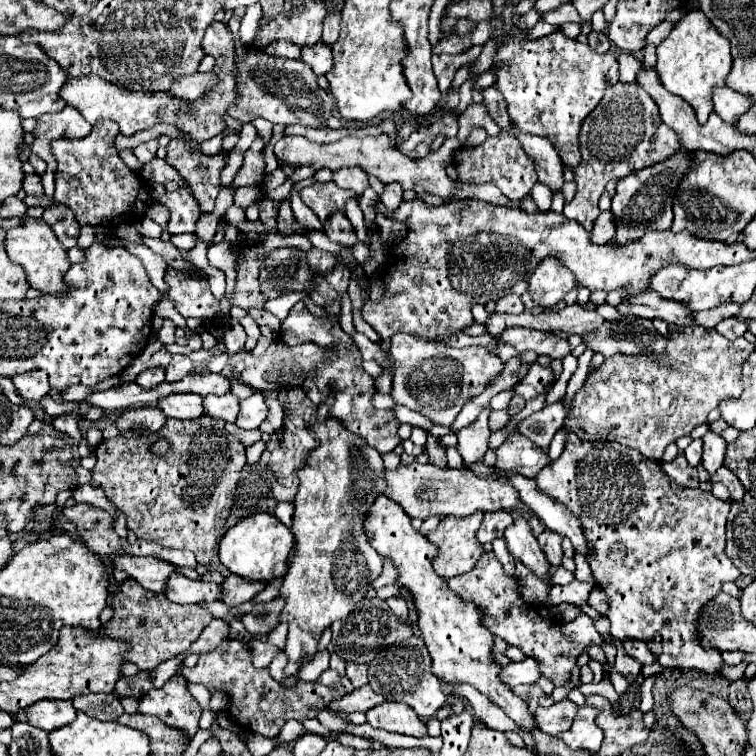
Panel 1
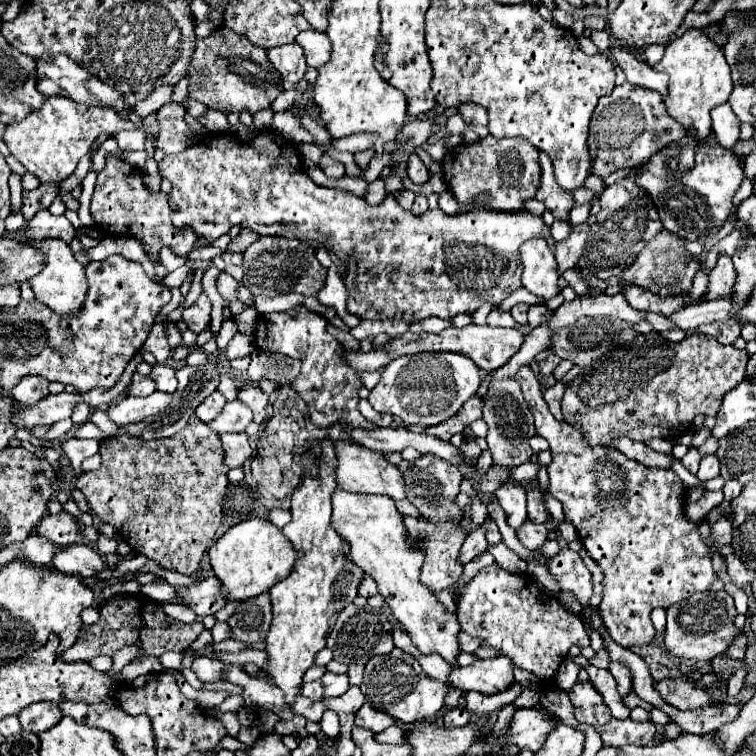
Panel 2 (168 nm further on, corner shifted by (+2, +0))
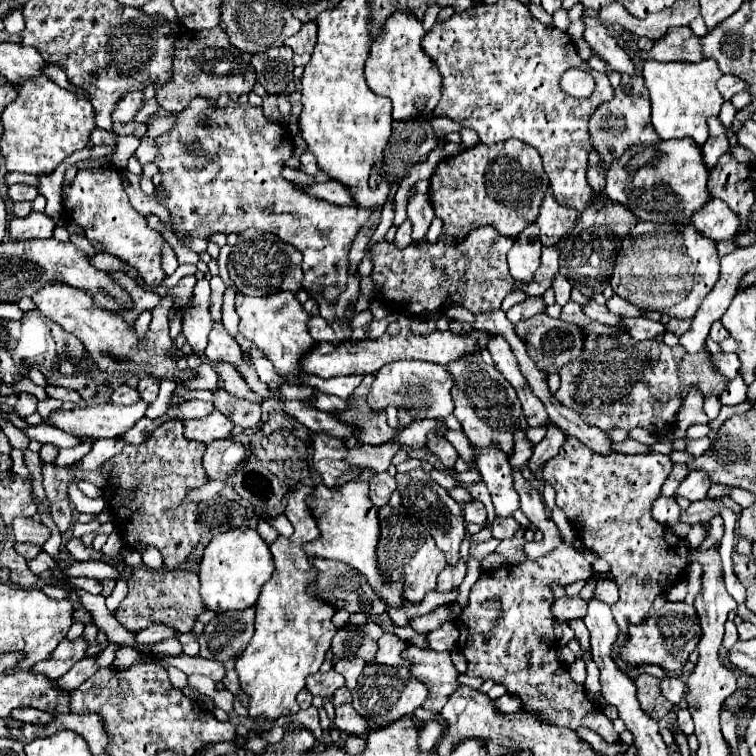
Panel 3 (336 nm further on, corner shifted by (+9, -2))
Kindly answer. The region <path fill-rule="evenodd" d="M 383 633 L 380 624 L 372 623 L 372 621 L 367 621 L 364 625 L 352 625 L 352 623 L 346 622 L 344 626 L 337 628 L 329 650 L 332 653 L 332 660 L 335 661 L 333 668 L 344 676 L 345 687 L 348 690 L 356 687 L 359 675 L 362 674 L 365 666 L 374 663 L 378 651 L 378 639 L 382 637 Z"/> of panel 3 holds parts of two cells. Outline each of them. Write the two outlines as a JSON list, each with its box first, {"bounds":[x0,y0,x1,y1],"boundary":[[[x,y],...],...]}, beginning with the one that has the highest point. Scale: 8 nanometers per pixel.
[{"bounds":[329,621,384,664],"boundary":[[[367,621],[364,625],[346,622],[337,628],[329,645],[332,660],[363,660],[365,664],[374,663],[378,651],[378,639],[384,633],[380,624]]]},{"bounds":[333,660,366,690],"boundary":[[[337,660],[333,668],[344,676],[345,687],[348,690],[353,690],[365,666],[366,664],[363,660]]]}]

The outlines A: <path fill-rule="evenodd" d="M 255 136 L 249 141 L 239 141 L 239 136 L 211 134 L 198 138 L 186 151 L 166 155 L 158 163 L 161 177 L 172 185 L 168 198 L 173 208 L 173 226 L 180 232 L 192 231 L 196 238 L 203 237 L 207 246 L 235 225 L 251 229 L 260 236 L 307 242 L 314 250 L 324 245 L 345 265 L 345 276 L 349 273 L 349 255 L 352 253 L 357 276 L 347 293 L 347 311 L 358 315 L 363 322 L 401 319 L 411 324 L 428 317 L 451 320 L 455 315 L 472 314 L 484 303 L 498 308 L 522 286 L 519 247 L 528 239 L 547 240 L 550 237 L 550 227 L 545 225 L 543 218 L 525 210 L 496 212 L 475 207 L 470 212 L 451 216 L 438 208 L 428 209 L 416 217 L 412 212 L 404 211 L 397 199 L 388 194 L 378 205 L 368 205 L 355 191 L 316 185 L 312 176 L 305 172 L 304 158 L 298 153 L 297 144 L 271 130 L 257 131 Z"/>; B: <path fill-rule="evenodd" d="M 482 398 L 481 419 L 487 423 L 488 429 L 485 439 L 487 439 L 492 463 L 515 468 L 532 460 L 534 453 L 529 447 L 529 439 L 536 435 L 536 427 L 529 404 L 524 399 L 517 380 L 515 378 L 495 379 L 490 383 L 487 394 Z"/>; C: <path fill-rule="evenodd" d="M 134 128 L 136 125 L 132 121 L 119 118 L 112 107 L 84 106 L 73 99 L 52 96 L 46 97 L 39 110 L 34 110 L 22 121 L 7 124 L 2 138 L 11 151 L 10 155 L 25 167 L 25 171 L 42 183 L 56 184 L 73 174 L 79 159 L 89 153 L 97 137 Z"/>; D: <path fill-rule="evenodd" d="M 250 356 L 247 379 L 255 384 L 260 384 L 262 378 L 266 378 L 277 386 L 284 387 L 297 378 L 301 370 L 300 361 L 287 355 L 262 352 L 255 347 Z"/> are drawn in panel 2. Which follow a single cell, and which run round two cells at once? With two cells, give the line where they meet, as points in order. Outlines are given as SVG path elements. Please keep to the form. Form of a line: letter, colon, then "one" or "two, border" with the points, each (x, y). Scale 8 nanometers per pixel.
A: one
B: one
C: one
D: one

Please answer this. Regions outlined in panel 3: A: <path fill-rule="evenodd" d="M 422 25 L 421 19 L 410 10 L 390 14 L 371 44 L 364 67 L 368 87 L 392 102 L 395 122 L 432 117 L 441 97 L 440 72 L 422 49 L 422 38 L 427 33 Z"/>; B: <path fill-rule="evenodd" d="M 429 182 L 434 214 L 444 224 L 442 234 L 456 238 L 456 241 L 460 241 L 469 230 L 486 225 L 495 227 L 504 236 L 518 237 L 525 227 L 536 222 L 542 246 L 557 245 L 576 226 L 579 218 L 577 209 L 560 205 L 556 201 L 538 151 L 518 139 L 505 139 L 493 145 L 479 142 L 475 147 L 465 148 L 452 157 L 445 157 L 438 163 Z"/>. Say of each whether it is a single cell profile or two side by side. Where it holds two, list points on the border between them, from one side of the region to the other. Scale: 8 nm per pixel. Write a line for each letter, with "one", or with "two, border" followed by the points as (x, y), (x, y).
A: one
B: two, border (549, 188), (540, 201), (535, 221)

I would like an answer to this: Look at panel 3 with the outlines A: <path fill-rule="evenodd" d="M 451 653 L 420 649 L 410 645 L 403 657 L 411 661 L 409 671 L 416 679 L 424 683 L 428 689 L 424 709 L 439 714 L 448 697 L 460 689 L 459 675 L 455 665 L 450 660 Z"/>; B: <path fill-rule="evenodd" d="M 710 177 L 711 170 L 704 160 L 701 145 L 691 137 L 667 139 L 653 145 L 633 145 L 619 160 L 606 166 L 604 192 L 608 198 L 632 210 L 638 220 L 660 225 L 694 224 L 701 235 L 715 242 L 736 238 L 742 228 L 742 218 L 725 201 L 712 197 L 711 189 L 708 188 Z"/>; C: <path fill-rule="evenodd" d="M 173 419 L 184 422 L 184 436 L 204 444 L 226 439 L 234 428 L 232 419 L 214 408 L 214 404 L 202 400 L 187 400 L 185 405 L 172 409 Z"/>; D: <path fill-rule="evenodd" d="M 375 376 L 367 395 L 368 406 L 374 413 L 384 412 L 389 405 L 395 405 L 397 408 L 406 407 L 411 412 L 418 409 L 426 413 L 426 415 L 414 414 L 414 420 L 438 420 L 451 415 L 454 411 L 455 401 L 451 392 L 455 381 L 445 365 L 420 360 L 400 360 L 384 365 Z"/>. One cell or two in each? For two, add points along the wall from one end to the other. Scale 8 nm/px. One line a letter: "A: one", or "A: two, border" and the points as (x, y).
A: one
B: two, border (713, 198), (691, 218), (693, 223)
C: two, border (215, 408), (206, 416), (183, 421)
D: one

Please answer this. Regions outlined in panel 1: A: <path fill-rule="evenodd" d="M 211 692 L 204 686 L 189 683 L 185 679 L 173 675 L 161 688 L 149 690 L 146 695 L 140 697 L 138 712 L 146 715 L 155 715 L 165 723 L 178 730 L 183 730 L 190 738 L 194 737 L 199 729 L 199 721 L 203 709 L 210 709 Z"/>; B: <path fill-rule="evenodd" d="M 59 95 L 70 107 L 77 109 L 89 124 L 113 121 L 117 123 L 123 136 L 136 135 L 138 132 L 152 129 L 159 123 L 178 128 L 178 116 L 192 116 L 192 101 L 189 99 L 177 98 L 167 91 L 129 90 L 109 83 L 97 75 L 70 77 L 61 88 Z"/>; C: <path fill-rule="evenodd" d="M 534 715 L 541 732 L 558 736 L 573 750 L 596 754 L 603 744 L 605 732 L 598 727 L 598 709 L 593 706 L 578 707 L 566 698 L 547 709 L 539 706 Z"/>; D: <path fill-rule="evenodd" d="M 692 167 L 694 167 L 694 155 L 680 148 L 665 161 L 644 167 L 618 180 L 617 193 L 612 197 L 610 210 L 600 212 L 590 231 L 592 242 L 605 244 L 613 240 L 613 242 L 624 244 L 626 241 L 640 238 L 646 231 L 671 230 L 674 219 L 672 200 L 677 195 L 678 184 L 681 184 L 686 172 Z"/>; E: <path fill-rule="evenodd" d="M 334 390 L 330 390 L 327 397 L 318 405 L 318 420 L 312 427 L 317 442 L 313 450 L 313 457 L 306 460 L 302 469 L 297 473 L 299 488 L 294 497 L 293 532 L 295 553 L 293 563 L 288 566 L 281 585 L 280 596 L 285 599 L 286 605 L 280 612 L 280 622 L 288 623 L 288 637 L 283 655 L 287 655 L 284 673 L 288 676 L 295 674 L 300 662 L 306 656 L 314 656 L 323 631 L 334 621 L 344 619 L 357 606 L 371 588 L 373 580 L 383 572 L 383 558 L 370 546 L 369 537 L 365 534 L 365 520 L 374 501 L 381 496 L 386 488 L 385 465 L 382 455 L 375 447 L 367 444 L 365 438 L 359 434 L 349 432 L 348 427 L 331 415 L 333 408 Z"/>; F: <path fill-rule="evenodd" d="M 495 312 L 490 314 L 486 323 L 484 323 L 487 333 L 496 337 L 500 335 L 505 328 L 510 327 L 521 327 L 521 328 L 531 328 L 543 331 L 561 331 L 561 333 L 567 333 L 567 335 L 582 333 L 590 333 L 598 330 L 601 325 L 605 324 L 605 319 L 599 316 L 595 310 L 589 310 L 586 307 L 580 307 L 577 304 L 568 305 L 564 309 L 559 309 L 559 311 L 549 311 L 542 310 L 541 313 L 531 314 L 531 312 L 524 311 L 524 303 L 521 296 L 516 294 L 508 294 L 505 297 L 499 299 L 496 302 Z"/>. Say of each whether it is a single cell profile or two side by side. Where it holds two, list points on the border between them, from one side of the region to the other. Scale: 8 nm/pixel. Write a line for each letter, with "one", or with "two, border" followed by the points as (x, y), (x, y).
A: two, border (187, 681), (186, 688), (203, 708)
B: one
C: two, border (579, 707), (570, 727), (558, 736)
D: two, border (611, 210), (613, 220), (616, 223), (614, 237), (611, 239)
E: one
F: two, border (523, 311), (519, 313), (495, 312)

